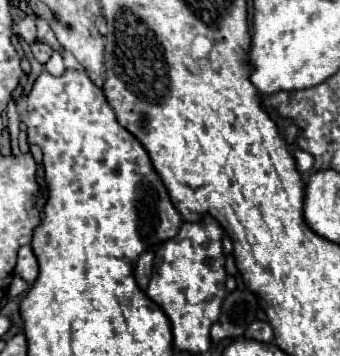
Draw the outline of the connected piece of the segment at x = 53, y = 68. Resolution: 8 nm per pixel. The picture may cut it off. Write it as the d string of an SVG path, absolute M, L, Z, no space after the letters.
M53 52L53 56L51 56L51 58L49 58L49 62L45 64L45 70L47 70L49 74L53 74L53 76L59 76L59 74L63 74L63 70L65 70L63 56L61 56L59 52Z

